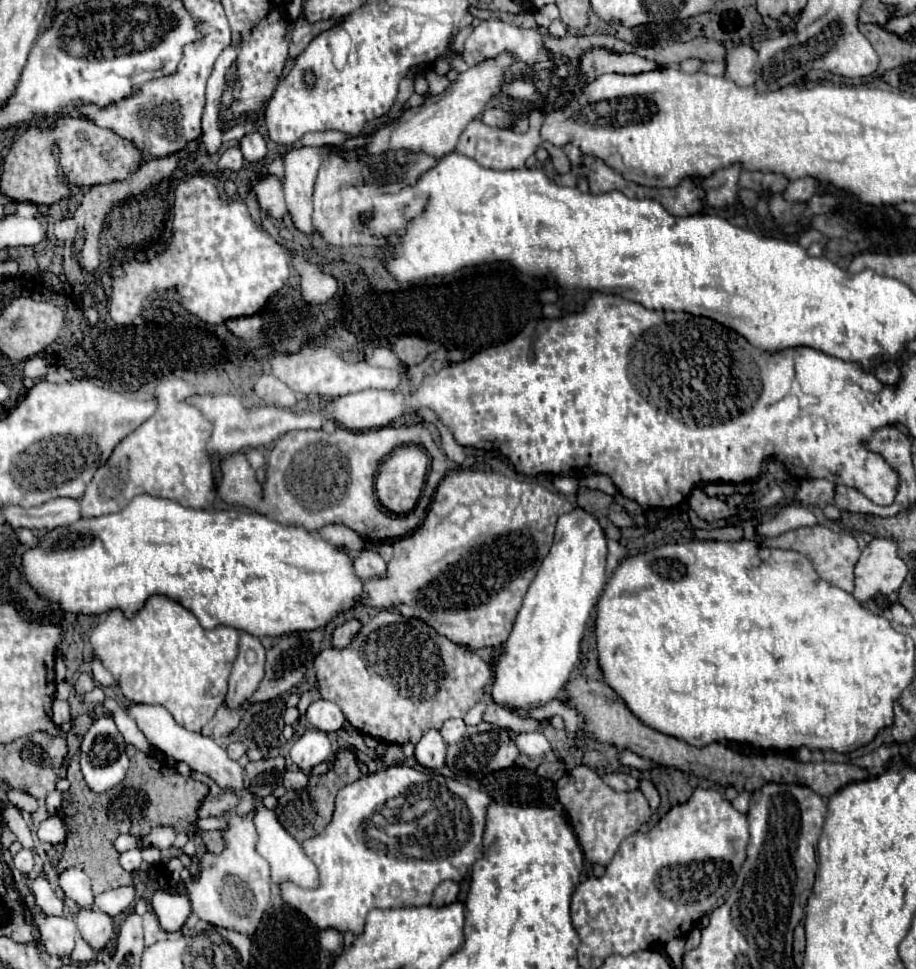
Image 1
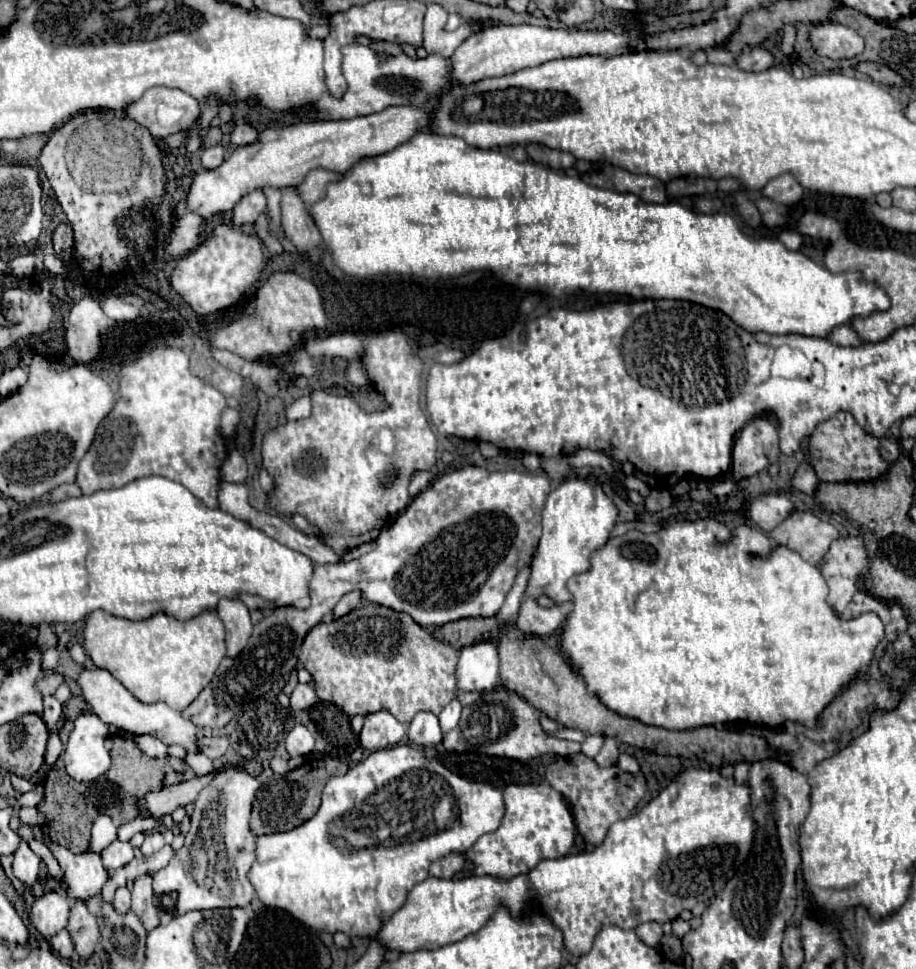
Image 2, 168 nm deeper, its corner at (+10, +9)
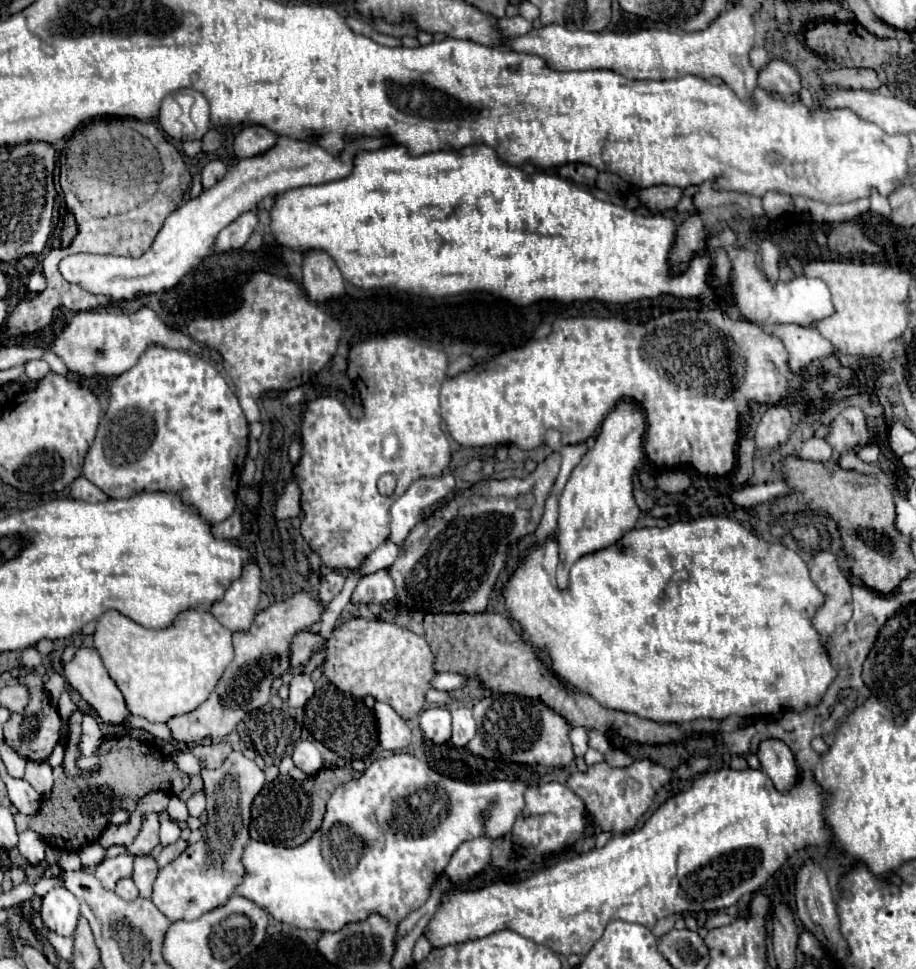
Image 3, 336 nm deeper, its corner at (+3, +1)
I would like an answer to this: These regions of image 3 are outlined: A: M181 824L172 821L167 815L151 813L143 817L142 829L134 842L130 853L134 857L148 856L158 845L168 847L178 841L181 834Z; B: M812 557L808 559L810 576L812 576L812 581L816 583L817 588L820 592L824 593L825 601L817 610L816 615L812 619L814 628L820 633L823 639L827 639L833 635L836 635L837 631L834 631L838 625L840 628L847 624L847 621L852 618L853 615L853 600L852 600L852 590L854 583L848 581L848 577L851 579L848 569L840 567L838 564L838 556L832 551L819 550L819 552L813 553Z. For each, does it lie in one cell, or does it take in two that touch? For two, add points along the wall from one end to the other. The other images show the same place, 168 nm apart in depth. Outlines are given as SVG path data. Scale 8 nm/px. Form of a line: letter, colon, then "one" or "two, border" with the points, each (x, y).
A: two, border (160, 815), (158, 828), (159, 844)
B: one

